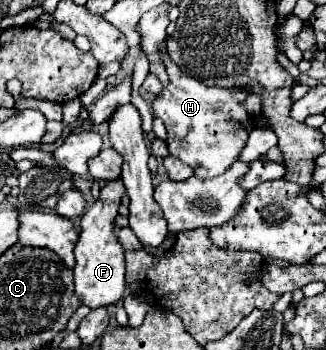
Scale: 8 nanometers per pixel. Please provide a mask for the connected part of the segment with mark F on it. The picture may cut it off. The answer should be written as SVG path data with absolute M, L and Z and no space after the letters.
M122 179L108 181L100 191L98 201L82 215L82 231L80 231L76 249L74 249L74 255L76 255L76 267L74 267L76 289L74 289L74 293L78 295L82 305L86 305L90 309L114 305L124 297L124 291L126 291L124 247L118 243L116 233L114 233L114 217L118 215L120 197L124 195L124 191L126 189L122 185Z

